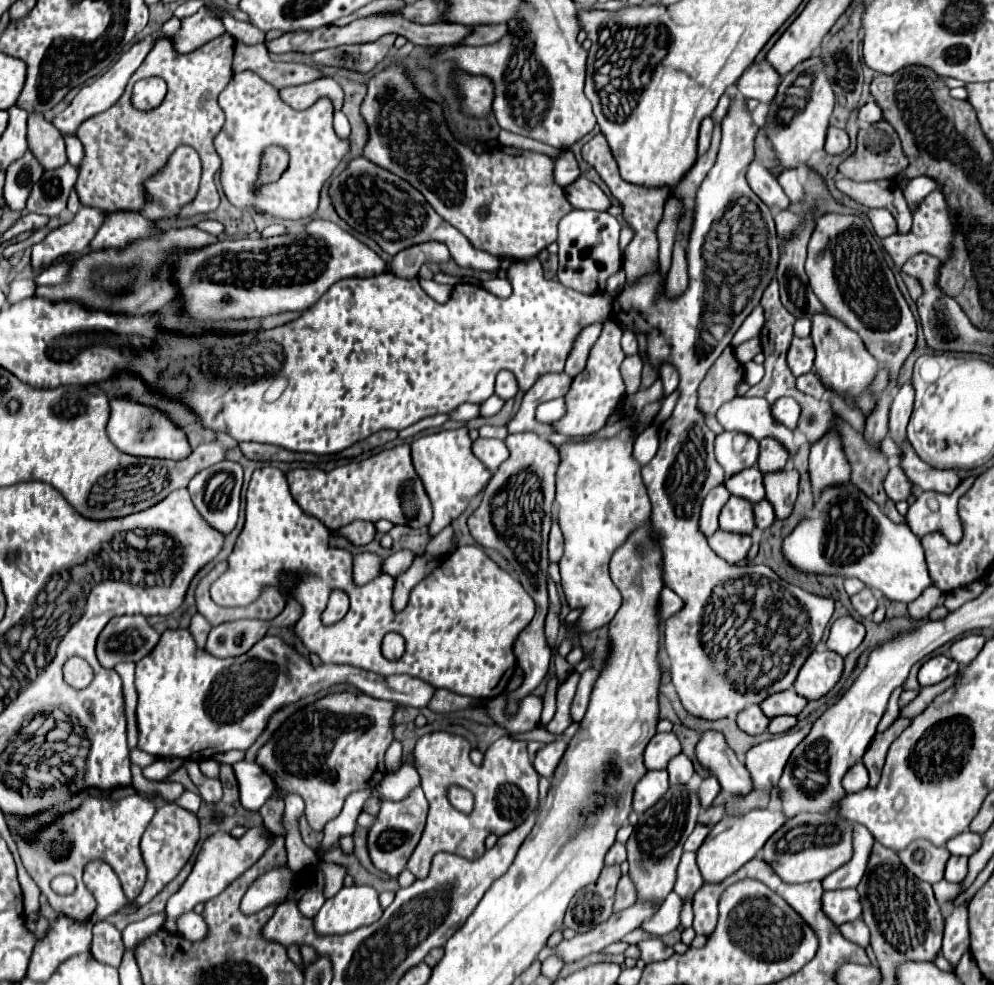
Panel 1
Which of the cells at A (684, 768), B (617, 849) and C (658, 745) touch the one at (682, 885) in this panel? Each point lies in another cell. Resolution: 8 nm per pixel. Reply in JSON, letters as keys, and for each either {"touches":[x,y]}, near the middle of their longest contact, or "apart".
{"A":"apart","B":"apart","C":"apart"}

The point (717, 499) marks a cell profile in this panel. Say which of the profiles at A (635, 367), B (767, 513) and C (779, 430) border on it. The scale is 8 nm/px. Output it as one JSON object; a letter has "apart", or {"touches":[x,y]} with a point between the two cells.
{"A":"apart","B":"apart","C":"apart"}

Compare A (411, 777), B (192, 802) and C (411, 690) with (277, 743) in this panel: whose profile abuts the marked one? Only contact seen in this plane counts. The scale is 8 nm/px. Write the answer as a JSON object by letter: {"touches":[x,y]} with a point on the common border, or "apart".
{"A":{"touches":[379,781]},"B":"apart","C":{"touches":[380,698]}}

